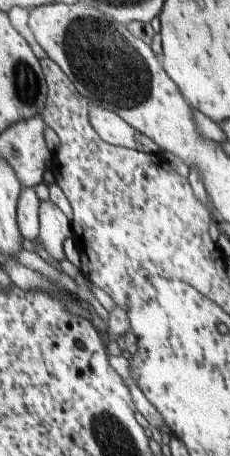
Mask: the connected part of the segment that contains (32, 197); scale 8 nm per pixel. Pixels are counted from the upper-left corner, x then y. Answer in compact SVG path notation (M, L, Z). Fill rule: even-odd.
M35 188L23 189L18 202L18 226L23 237L31 243L41 233L41 221L38 219L40 209L41 200Z

